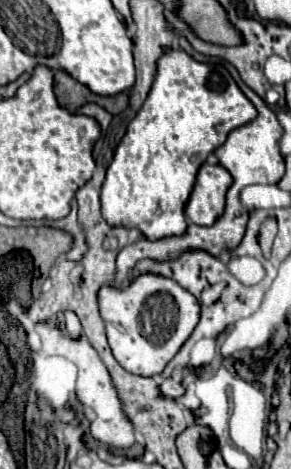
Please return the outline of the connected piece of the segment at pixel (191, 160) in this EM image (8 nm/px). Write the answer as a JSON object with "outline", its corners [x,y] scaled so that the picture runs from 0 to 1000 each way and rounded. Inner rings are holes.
{"outline":[[[564,102],[564,115],[543,124],[536,141],[536,166],[522,175],[515,200],[474,243],[447,256],[433,286],[399,311],[344,405],[357,469],[378,482],[467,486],[502,512],[557,512],[639,499],[646,469],[632,443],[708,333],[763,311],[797,277],[866,260],[887,247],[887,235],[818,188],[770,136],[674,132],[625,102]]]}

